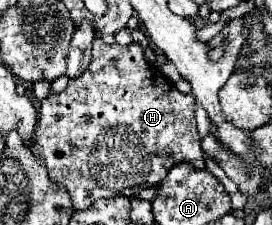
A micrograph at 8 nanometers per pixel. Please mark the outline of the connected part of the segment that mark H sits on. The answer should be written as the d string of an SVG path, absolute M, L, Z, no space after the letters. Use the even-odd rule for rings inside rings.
M95 39L93 43L93 53L91 53L91 63L89 67L75 79L69 79L69 85L65 87L65 91L61 93L53 93L51 97L47 97L43 103L41 103L41 109L39 109L39 121L37 121L37 127L35 127L35 133L33 133L33 141L35 143L29 143L29 151L39 159L39 163L49 171L49 177L63 183L67 189L69 189L69 195L71 195L71 201L73 201L73 209L85 209L89 207L91 203L95 203L97 199L101 197L135 197L141 189L145 187L155 187L159 185L169 169L181 161L187 161L191 163L197 171L207 171L207 163L203 159L203 151L201 151L201 135L197 131L197 123L195 123L195 99L191 99L191 93L183 95L175 89L175 85L153 65L145 59L145 53L143 53L143 47L139 43L131 43L131 45L119 45L119 43L113 43L113 45L105 45L101 39Z

